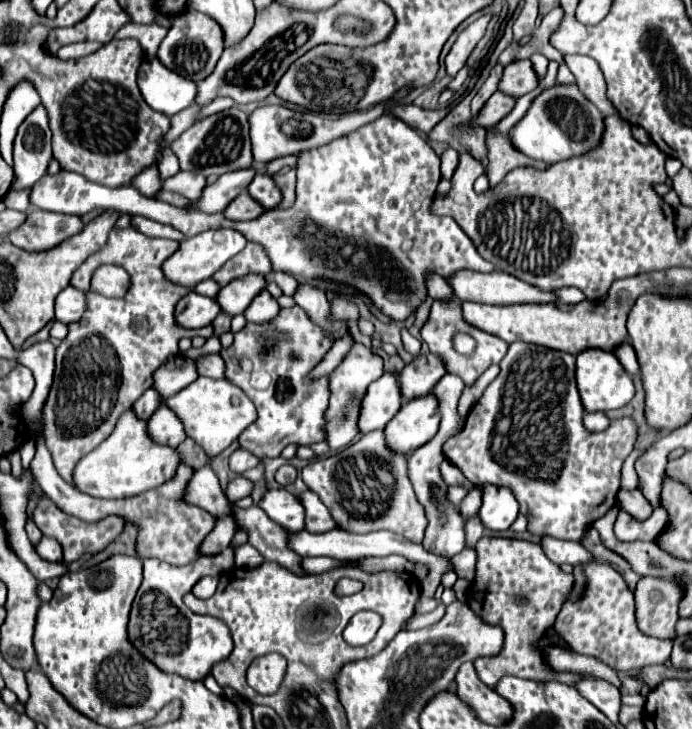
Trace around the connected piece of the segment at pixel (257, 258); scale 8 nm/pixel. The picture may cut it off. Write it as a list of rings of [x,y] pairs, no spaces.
[[[249,242],[235,258],[225,262],[225,266],[221,266],[213,274],[213,280],[219,286],[227,286],[235,278],[243,278],[249,274],[265,276],[269,270],[271,270],[271,262],[269,262],[269,256],[265,254],[265,250],[259,244]]]

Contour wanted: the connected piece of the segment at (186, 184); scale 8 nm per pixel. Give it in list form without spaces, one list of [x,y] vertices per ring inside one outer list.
[[[177,172],[175,176],[163,180],[163,190],[171,190],[171,192],[177,192],[189,200],[197,200],[201,190],[205,188],[207,180],[197,174],[197,172]]]

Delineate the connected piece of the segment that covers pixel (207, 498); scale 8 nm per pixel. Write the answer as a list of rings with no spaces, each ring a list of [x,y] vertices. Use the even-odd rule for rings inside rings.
[[[210,465],[198,469],[185,492],[185,501],[205,508],[215,518],[231,514],[232,503],[227,499],[220,482]],[[211,480],[211,482],[205,482]]]

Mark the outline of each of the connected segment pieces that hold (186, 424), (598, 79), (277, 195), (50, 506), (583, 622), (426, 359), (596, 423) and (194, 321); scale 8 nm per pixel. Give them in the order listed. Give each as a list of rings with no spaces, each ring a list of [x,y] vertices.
[[[199,376],[185,390],[177,392],[169,402],[165,402],[181,420],[185,434],[193,438],[207,454],[217,456],[223,452],[237,436],[257,418],[253,402],[243,394],[241,388],[229,384],[229,380],[213,380]]]
[[[565,56],[565,64],[573,72],[579,90],[601,110],[603,116],[617,112],[613,108],[613,104],[607,102],[605,80],[603,80],[601,68],[597,66],[597,62],[593,58],[589,58],[589,56]]]
[[[255,174],[251,184],[247,186],[247,192],[253,200],[257,200],[265,210],[275,208],[281,202],[281,192],[275,186],[273,178],[267,174]]]
[[[43,498],[33,514],[33,520],[37,524],[37,528],[43,532],[43,536],[49,536],[49,538],[55,538],[61,548],[63,548],[63,560],[69,564],[77,558],[81,558],[83,554],[95,554],[99,550],[103,550],[123,528],[123,520],[117,518],[117,516],[109,516],[109,518],[103,518],[101,522],[97,524],[89,524],[89,522],[81,522],[79,518],[73,518],[65,512],[61,512],[49,498]]]
[[[585,564],[587,578],[581,600],[567,600],[555,620],[555,630],[579,654],[593,656],[617,672],[639,670],[651,664],[665,664],[669,660],[673,640],[651,638],[643,634],[635,618],[635,596],[625,580],[613,570],[599,564]]]
[[[419,354],[397,374],[401,398],[413,400],[429,394],[443,374],[445,368],[441,366],[441,358],[433,358],[433,354]]]
[[[591,412],[591,414],[585,414],[583,418],[583,424],[589,432],[603,432],[609,428],[609,418],[603,414],[603,412]]]
[[[195,292],[183,296],[175,306],[175,320],[183,328],[201,328],[205,324],[211,324],[217,314],[219,314],[217,302]]]

